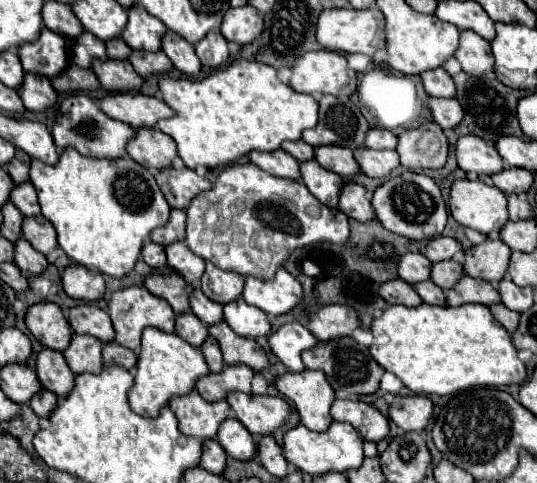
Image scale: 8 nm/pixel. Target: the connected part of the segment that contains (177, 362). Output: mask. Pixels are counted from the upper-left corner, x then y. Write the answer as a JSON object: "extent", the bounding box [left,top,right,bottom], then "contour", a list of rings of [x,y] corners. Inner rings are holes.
{"extent":[128,328,208,418],"contour":[[[146,328],[142,334],[142,348],[134,372],[134,388],[128,394],[130,408],[148,418],[156,418],[174,396],[186,396],[196,388],[196,380],[208,374],[208,364],[198,348],[190,346],[176,334],[166,334],[158,328]]]}

